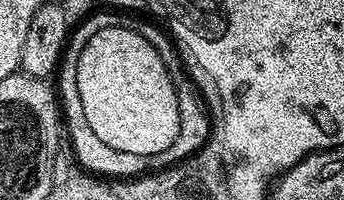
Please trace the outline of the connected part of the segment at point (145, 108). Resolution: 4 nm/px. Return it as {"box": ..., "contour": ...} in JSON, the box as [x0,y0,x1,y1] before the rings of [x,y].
{"box":[78,23,180,157],"contour":[[[111,23],[108,27],[104,27],[104,31],[96,31],[96,35],[92,35],[92,39],[89,40],[89,49],[85,49],[82,53],[82,69],[78,69],[78,85],[82,85],[80,103],[84,107],[84,119],[88,119],[88,127],[92,127],[92,131],[96,131],[96,139],[108,143],[108,147],[112,147],[116,151],[128,151],[132,155],[148,155],[149,157],[160,151],[168,151],[168,147],[172,147],[172,143],[180,131],[178,92],[174,90],[172,79],[168,75],[166,65],[156,51],[156,47],[152,47],[152,43],[148,43],[145,32],[138,30],[137,33],[134,29],[125,29],[118,23]]]}

